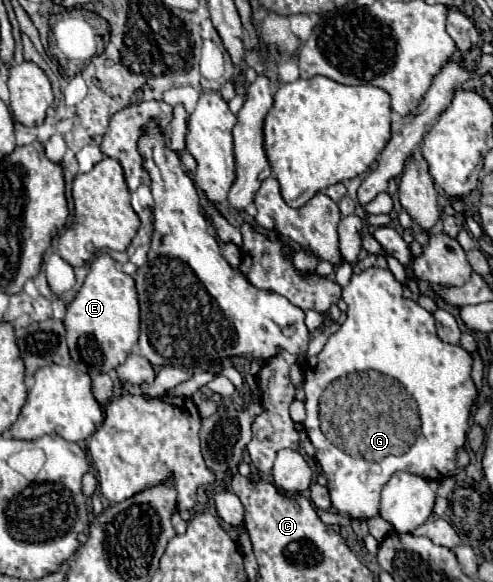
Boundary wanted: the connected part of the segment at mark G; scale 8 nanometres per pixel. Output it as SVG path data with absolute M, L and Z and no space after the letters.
M370 267L358 275L352 275L352 281L344 287L342 299L348 303L348 319L342 323L342 327L334 335L330 335L322 353L318 355L316 367L306 365L306 371L304 371L304 391L306 391L304 425L306 425L312 445L316 447L316 459L324 469L326 489L330 493L332 507L338 509L340 513L348 513L352 519L370 519L370 517L378 515L380 489L392 477L392 473L406 471L406 473L414 473L414 475L420 475L426 479L442 479L454 471L456 449L466 443L466 433L470 429L470 409L476 403L476 387L470 377L472 357L460 345L450 345L450 343L444 343L438 339L432 313L422 309L418 303L402 297L402 285L394 279L394 275L390 271Z

